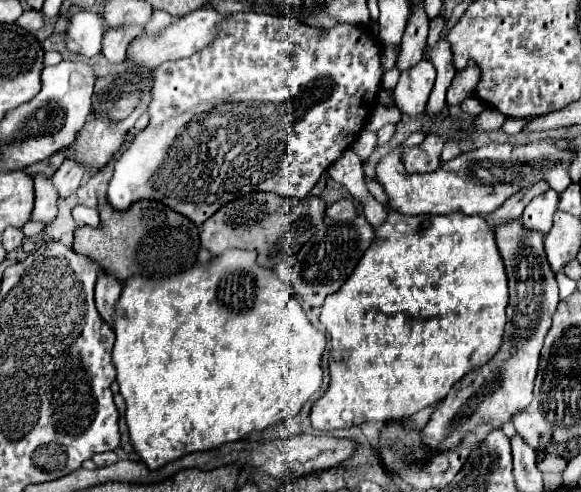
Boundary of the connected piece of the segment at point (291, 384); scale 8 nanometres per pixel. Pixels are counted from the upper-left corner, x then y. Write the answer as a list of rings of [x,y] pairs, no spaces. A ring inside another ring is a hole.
[[[229,249],[219,257],[213,257],[209,265],[195,265],[193,269],[187,269],[179,275],[173,275],[169,279],[143,279],[143,277],[131,277],[123,283],[123,293],[119,297],[117,309],[115,309],[115,347],[113,347],[113,365],[117,369],[117,383],[119,391],[127,403],[125,421],[129,427],[129,437],[133,449],[141,455],[145,465],[149,469],[161,469],[169,461],[175,461],[183,455],[195,453],[195,451],[209,451],[217,449],[225,443],[233,443],[239,439],[249,437],[253,431],[263,431],[271,425],[281,423],[283,419],[297,415],[301,407],[321,389],[323,381],[323,367],[321,357],[327,349],[327,339],[321,331],[317,331],[307,315],[303,313],[299,301],[295,295],[291,295],[287,285],[271,271],[257,265],[253,251],[239,251]]]

